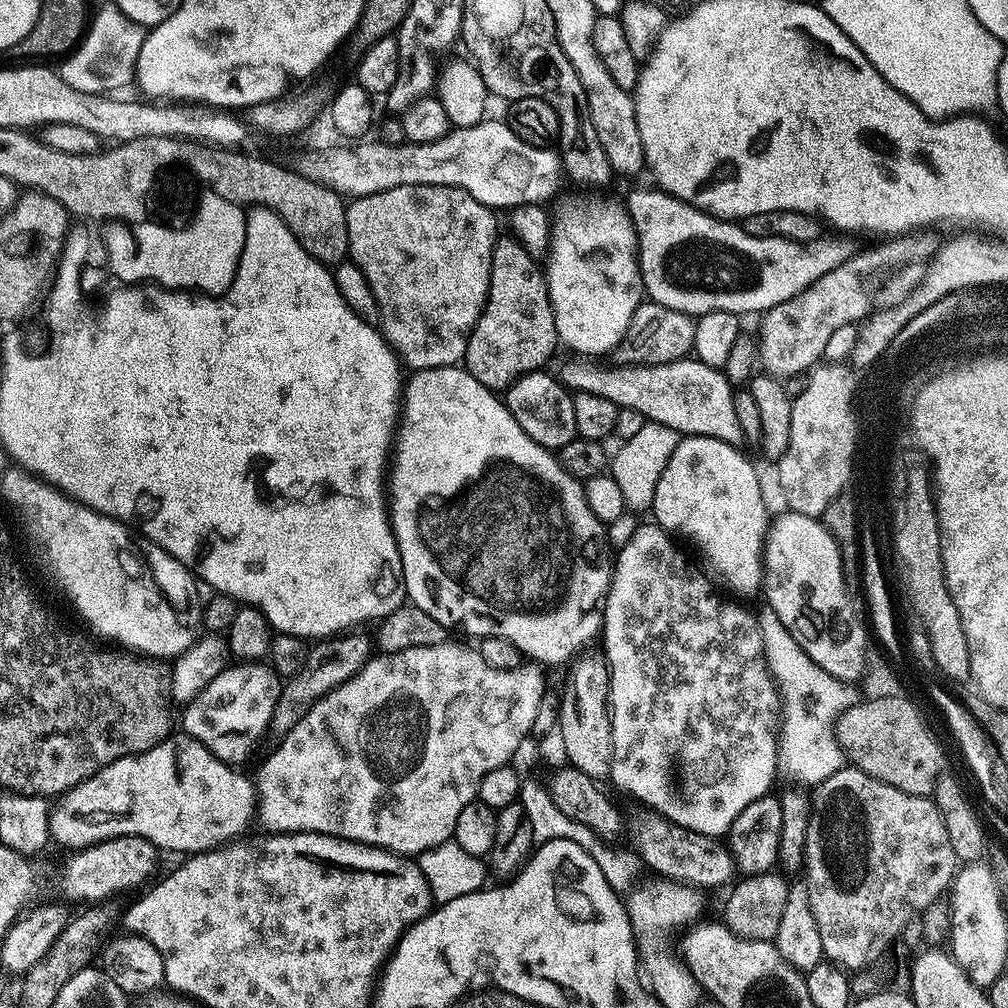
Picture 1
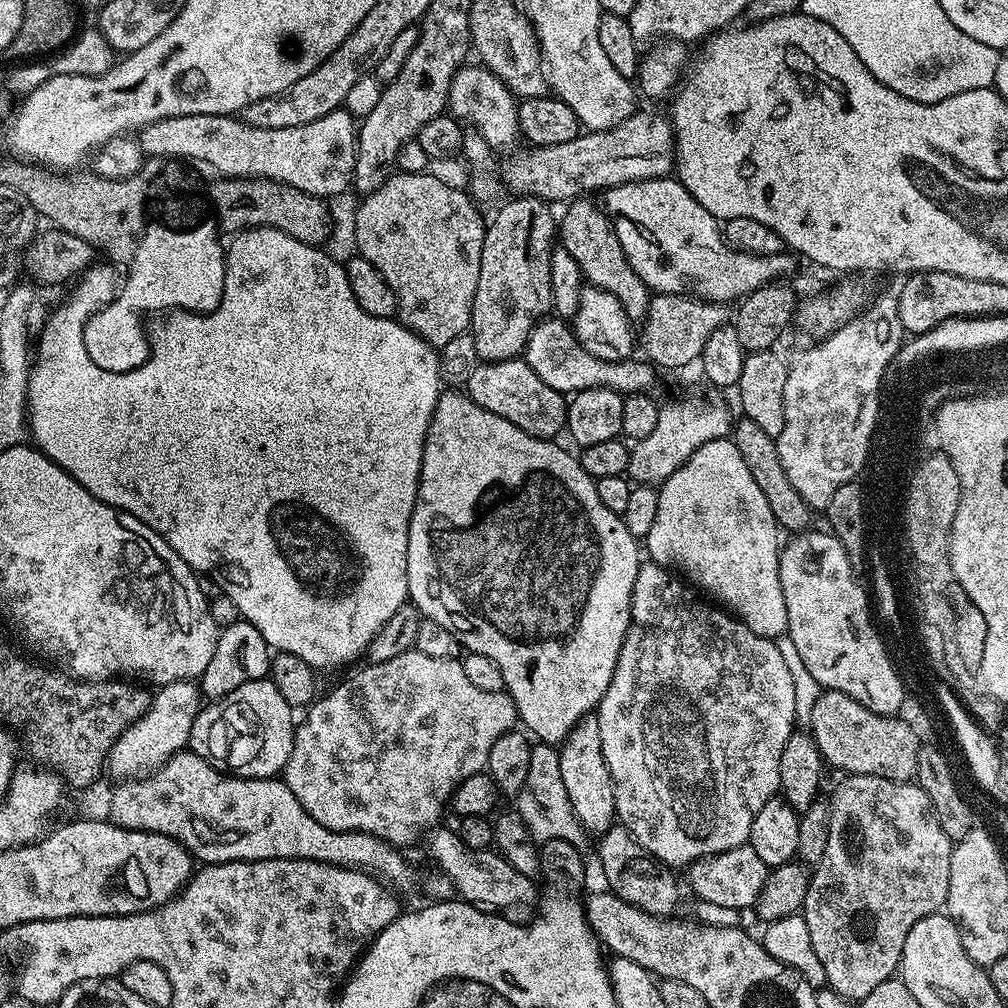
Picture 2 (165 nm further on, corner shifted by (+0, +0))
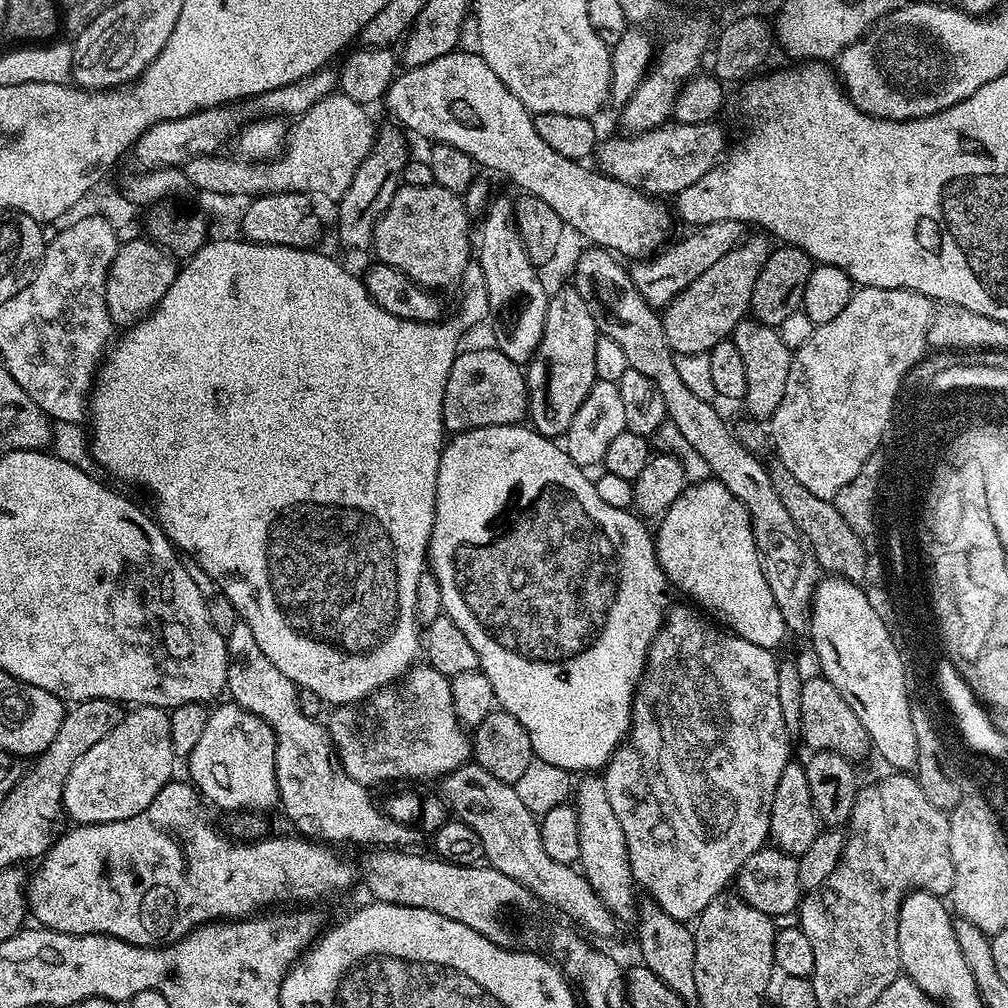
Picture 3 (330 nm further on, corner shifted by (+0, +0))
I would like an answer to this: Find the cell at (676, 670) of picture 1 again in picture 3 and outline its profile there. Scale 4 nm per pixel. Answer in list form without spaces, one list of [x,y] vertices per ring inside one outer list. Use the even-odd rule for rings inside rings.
[[[684,604],[678,605],[677,608],[676,605],[669,607],[664,623],[660,625],[652,640],[644,663],[644,672],[636,683],[636,693],[632,699],[632,724],[628,727],[628,734],[617,746],[616,753],[608,760],[602,772],[614,818],[618,818],[619,824],[622,825],[622,834],[626,834],[626,850],[630,854],[632,877],[643,891],[644,888],[648,891],[645,893],[659,908],[666,910],[666,914],[685,922],[695,921],[700,912],[706,910],[708,903],[733,883],[746,858],[765,847],[769,839],[768,808],[774,798],[774,786],[778,786],[782,770],[790,763],[790,733],[786,730],[782,718],[782,702],[778,702],[778,660],[777,657],[772,657],[775,656],[773,649],[754,646],[754,642],[746,642],[746,638],[737,636],[735,632],[723,627],[715,628],[703,611],[692,608],[687,608]]]

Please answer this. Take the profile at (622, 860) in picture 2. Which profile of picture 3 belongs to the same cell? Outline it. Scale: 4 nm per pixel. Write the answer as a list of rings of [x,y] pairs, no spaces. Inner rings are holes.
[[[644,898],[638,904],[638,919],[635,921],[636,940],[640,943],[640,956],[643,967],[654,970],[658,978],[686,1002],[696,1000],[696,987],[694,986],[694,932],[685,921],[675,920],[666,914],[652,901]]]

